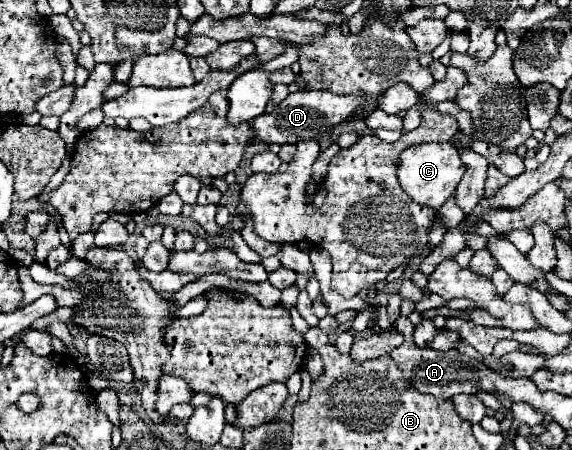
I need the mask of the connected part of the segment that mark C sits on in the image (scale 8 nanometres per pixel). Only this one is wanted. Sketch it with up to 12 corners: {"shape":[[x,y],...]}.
{"shape":[[454,143],[402,151],[398,181],[414,203],[438,211],[466,165]]}

